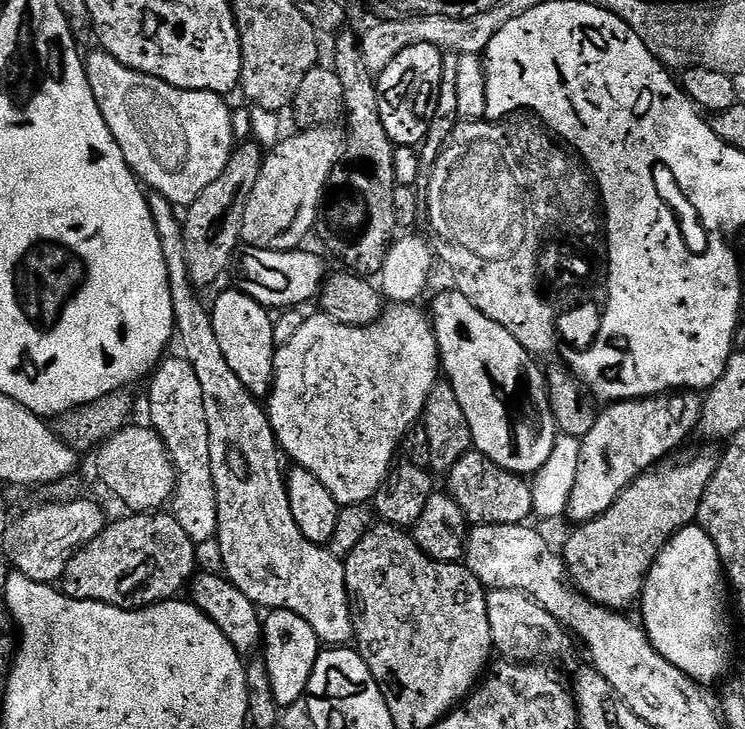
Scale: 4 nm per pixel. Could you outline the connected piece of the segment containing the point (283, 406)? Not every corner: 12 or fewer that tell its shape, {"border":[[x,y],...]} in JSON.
{"border":[[429,313],[309,315],[266,397],[281,453],[368,504],[442,365]]}

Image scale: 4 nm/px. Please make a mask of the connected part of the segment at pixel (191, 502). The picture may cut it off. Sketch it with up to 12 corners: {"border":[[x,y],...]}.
{"border":[[183,356],[151,380],[148,422],[176,473],[170,512],[191,540],[215,538],[202,386]]}

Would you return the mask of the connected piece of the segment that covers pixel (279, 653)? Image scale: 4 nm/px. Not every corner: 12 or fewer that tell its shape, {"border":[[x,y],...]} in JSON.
{"border":[[272,610],[262,658],[288,710],[309,691],[322,651],[310,622]]}

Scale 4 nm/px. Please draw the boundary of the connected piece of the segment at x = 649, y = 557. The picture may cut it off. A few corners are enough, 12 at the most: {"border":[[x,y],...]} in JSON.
{"border":[[718,456],[643,472],[571,529],[580,593],[628,610],[669,538],[697,523]]}

